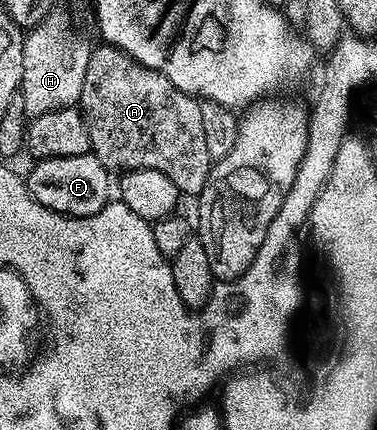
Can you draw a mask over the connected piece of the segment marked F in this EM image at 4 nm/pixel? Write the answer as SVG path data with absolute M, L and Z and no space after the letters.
M90 153L85 156L42 158L26 174L25 184L31 197L43 206L72 217L96 214L109 199L109 171Z

